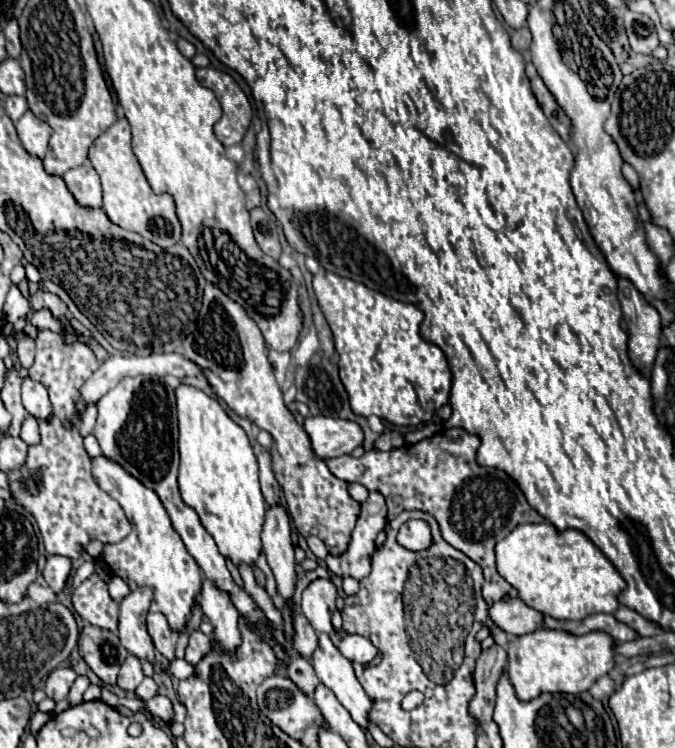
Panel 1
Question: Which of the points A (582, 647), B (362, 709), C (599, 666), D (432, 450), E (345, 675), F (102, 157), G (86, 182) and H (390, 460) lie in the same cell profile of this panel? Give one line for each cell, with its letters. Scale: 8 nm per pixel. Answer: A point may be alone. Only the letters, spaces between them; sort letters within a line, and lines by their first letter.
A C
B E
D H
F
G

